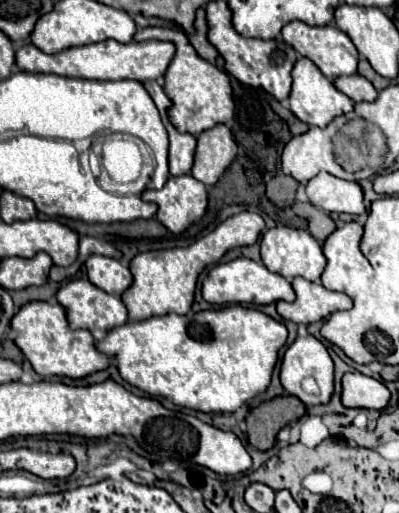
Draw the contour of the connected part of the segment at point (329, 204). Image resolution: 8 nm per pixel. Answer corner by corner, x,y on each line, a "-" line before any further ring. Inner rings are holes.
319,172
305,186
309,202
325,212
365,214
363,192
357,182
339,180
327,172

